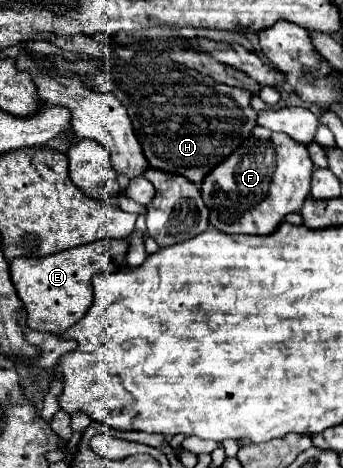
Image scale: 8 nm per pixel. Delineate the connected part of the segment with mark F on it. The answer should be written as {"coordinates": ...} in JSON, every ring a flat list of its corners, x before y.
{"coordinates":[[255,137,247,139,239,149,233,151,219,167,215,167,201,183,201,195,207,203,211,215,209,225,223,233,247,233,247,235,269,235,277,229,279,223,283,223,285,215,299,213,311,187,311,173,313,163,309,159,307,145,293,141,291,137,285,137,285,141,275,147,271,141,257,141]]}

